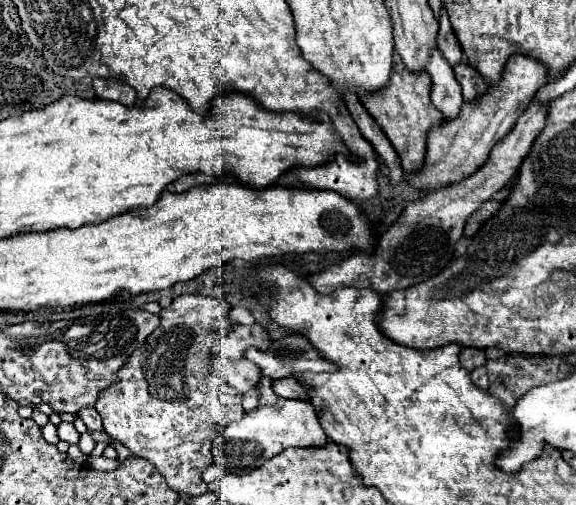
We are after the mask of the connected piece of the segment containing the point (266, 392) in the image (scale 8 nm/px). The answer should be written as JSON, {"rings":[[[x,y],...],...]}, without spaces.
{"rings":[[[263,377],[259,383],[259,392],[260,392],[260,397],[262,406],[269,406],[269,405],[274,405],[278,398],[277,395],[272,390],[272,380],[269,379],[269,377]]]}

